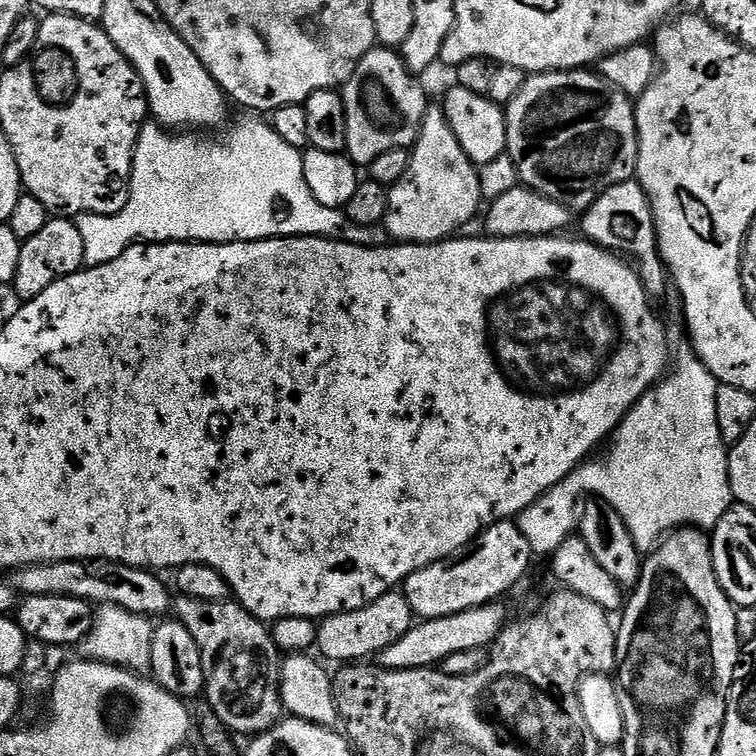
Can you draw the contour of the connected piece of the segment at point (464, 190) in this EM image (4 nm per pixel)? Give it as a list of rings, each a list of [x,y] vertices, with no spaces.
[[[440,106],[429,107],[420,123],[420,132],[416,143],[410,149],[408,169],[397,184],[388,188],[388,209],[384,215],[383,226],[393,241],[402,244],[438,244],[442,240],[455,237],[459,228],[464,228],[482,208],[480,187],[478,186],[478,168],[458,146],[450,122],[446,122],[444,109]]]

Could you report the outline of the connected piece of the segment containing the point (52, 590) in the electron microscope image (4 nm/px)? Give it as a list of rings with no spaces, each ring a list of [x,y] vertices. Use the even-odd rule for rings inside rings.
[[[63,560],[62,562],[50,562],[49,564],[31,564],[29,568],[17,568],[9,571],[6,576],[7,584],[24,596],[65,596],[66,598],[78,598],[87,600],[93,606],[113,604],[122,610],[130,610],[130,614],[138,614],[149,618],[160,618],[172,607],[173,597],[168,596],[168,588],[159,580],[157,573],[142,568],[131,568],[125,564],[113,564],[99,560]]]

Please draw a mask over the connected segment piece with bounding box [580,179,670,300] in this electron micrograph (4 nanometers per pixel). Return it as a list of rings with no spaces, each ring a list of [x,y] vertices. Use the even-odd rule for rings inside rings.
[[[630,179],[606,189],[581,215],[583,237],[609,251],[620,251],[638,260],[638,272],[643,288],[651,299],[658,300],[669,285],[667,268],[657,246],[656,223],[648,196],[639,181]]]

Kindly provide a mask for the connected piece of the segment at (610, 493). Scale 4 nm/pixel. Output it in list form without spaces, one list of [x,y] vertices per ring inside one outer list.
[[[669,323],[666,338],[670,371],[624,415],[623,422],[611,437],[612,449],[608,457],[581,464],[515,517],[514,522],[518,530],[522,530],[522,538],[530,542],[530,550],[537,557],[551,557],[552,552],[558,550],[558,546],[562,546],[562,542],[566,542],[566,538],[577,531],[578,505],[585,497],[595,498],[616,512],[618,518],[622,518],[626,530],[630,530],[637,549],[644,554],[651,552],[663,537],[678,528],[715,528],[722,514],[726,514],[726,510],[734,503],[728,477],[729,449],[722,438],[722,430],[718,430],[718,382],[692,349],[692,341],[683,323]]]

